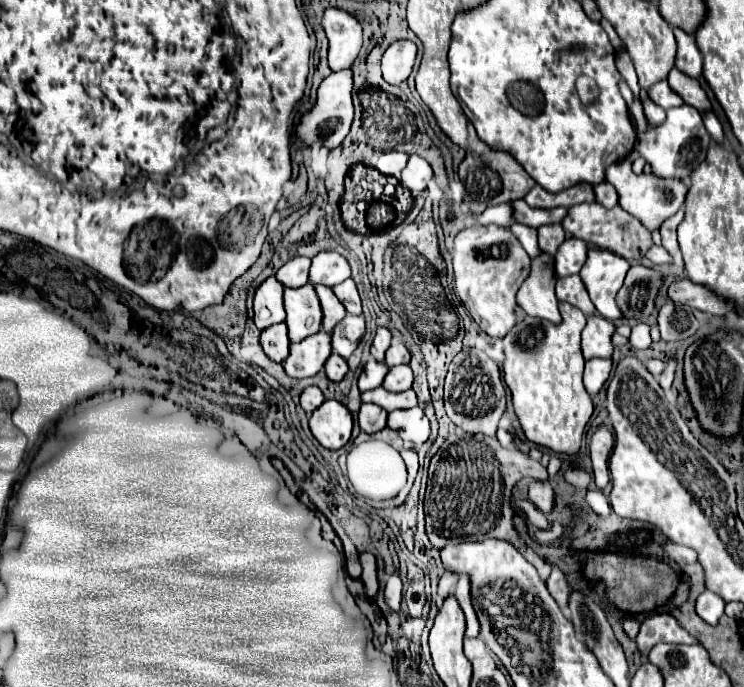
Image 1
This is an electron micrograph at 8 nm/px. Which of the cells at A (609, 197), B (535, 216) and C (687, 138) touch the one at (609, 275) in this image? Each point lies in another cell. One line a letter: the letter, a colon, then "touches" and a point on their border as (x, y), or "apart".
A: apart
B: apart
C: apart

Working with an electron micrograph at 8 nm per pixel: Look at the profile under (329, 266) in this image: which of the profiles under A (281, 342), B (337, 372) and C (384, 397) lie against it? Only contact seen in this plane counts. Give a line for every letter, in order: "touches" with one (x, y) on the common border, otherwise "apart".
A: apart
B: apart
C: apart

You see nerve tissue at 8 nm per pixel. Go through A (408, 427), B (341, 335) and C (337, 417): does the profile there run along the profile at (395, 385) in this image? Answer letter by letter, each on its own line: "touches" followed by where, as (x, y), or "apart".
A: apart
B: apart
C: apart

